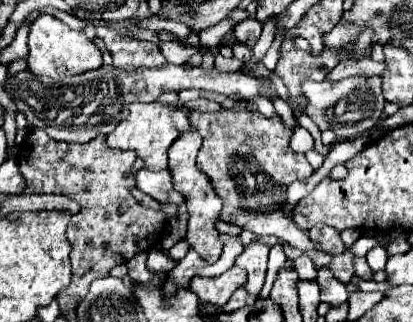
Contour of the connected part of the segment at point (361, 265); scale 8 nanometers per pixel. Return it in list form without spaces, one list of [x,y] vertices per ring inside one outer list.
[[[354,257],[354,271],[360,279],[366,279],[366,281],[372,279],[372,269],[368,267],[366,257]]]

